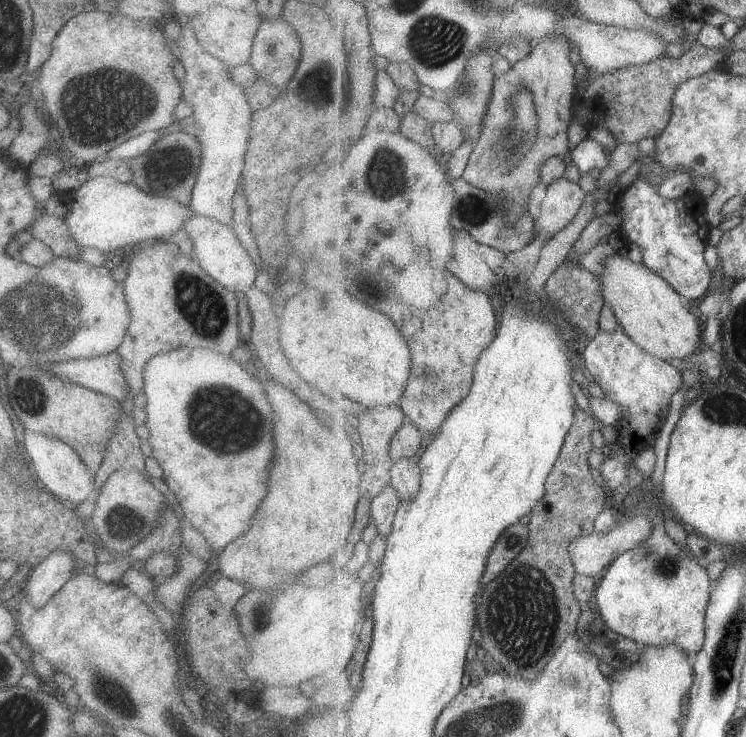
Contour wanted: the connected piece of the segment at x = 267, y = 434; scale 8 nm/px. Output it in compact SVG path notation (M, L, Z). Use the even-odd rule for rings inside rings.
M176 348L168 350L164 353L154 354L145 363L143 369L143 384L142 393L145 396L144 411L146 412L146 419L144 425L147 427L149 436L148 444L152 448L152 457L158 462L162 470L161 478L159 479L160 486L166 490L174 502L176 510L180 518L185 519L190 525L197 529L202 537L206 540L206 544L210 546L212 550L212 556L209 561L213 559L214 554L219 554L224 546L230 544L230 542L243 534L247 526L249 526L249 520L251 520L251 514L256 511L259 500L265 496L265 474L267 474L267 466L271 462L271 456L273 456L273 444L271 444L271 408L265 400L265 394L259 386L259 382L247 374L235 360L231 360L231 357L226 354L219 354L214 350L202 349L202 348Z

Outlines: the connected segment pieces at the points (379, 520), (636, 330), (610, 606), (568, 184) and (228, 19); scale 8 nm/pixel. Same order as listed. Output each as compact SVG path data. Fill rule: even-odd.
M391 482L371 500L373 520L372 532L387 536L392 534L397 509L401 504L397 489Z
M623 249L618 253L619 255L606 257L602 264L602 273L599 276L602 280L603 296L615 311L621 328L646 351L666 361L670 361L671 358L684 360L686 356L699 350L702 347L700 343L701 328L697 324L697 318L685 305L686 299L682 294L677 292L665 278L651 270L645 263L635 263L627 259Z
M661 526L659 530L653 532L653 536L647 540L639 543L634 549L625 551L620 557L617 557L612 564L610 564L604 577L599 583L596 593L597 608L606 620L607 626L610 626L615 632L618 632L624 637L635 639L642 646L656 646L660 647L668 645L669 643L677 643L682 649L685 649L693 657L703 648L706 641L706 614L708 613L708 604L712 597L712 589L714 583L710 577L707 567L704 567L697 557L692 557L686 550L682 549L680 544L673 540L672 536L668 535L665 526Z
M565 176L555 179L546 188L546 195L540 202L540 217L534 226L535 239L555 236L568 227L585 202L585 190Z
M211 8L207 12L201 12L193 18L189 18L187 24L195 32L197 42L203 46L203 50L217 56L226 65L239 66L248 62L260 20L257 16L245 14L241 9Z

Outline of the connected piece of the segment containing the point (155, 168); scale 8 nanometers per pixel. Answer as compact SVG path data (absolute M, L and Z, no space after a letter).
M171 132L157 140L147 152L141 156L125 158L129 168L132 170L132 179L146 193L153 196L166 196L176 198L181 204L189 205L192 190L198 175L201 162L201 149L197 138L189 132Z

